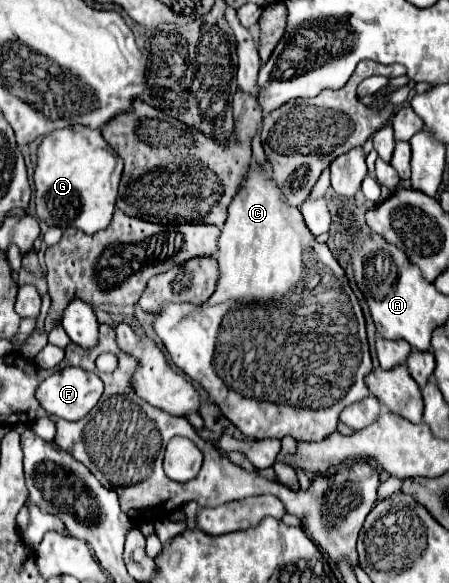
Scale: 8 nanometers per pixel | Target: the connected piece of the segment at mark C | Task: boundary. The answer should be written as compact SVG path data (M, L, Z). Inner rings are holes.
M252 164L250 172L246 174L236 198L232 200L230 208L228 208L228 220L222 226L222 234L218 240L218 286L214 290L212 296L228 296L226 302L220 304L202 304L202 306L194 306L194 304L166 304L166 308L156 314L154 318L154 330L158 334L158 338L164 342L172 362L184 372L188 374L192 380L196 380L198 384L202 384L202 388L210 394L210 398L220 406L222 414L246 436L252 440L260 440L260 438L284 438L284 436L292 436L300 442L318 442L322 438L326 438L330 432L336 430L338 424L338 416L340 412L350 406L352 402L358 402L366 396L370 396L370 390L364 384L364 376L368 376L372 372L372 356L370 356L370 346L368 346L368 336L366 336L366 318L364 312L360 308L360 302L356 298L356 294L352 292L348 278L344 274L344 270L340 268L340 264L336 262L336 258L332 256L332 252L328 250L326 244L318 244L314 240L314 236L310 236L302 214L298 208L292 208L286 204L286 200L282 198L278 186L274 184L270 170L262 170L260 166ZM298 382L304 384L322 384L322 386L314 386L314 390L318 392L318 398L322 398L322 408L308 408L308 406L294 406L292 402L296 402L296 398L300 398L302 390L292 390L298 388Z

